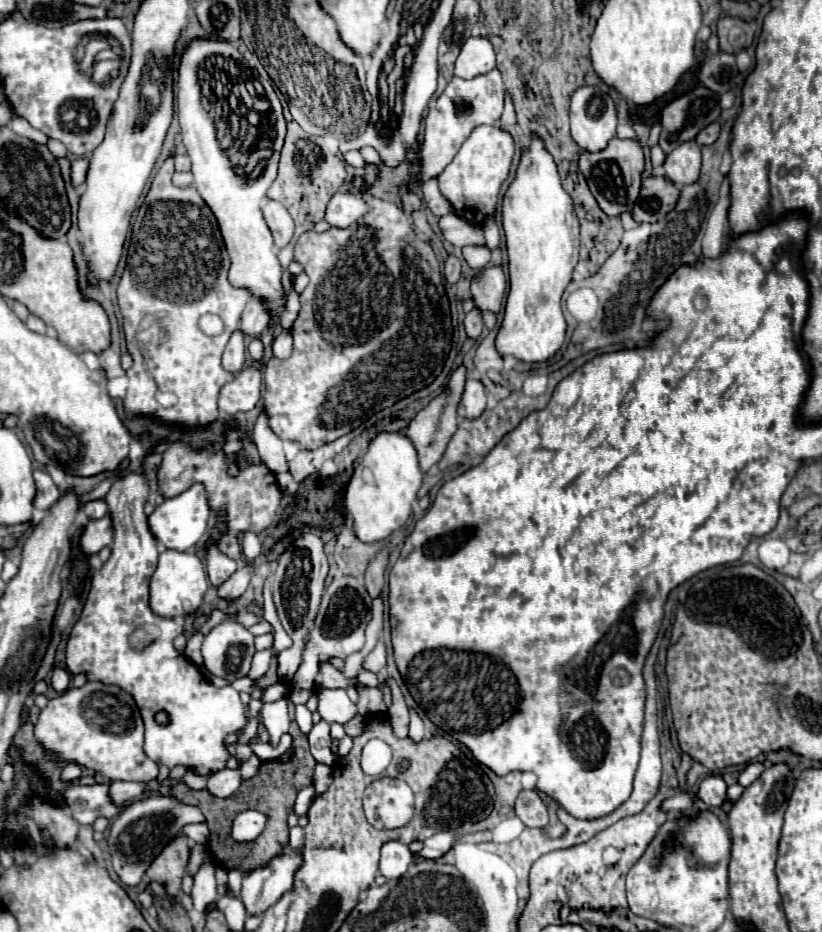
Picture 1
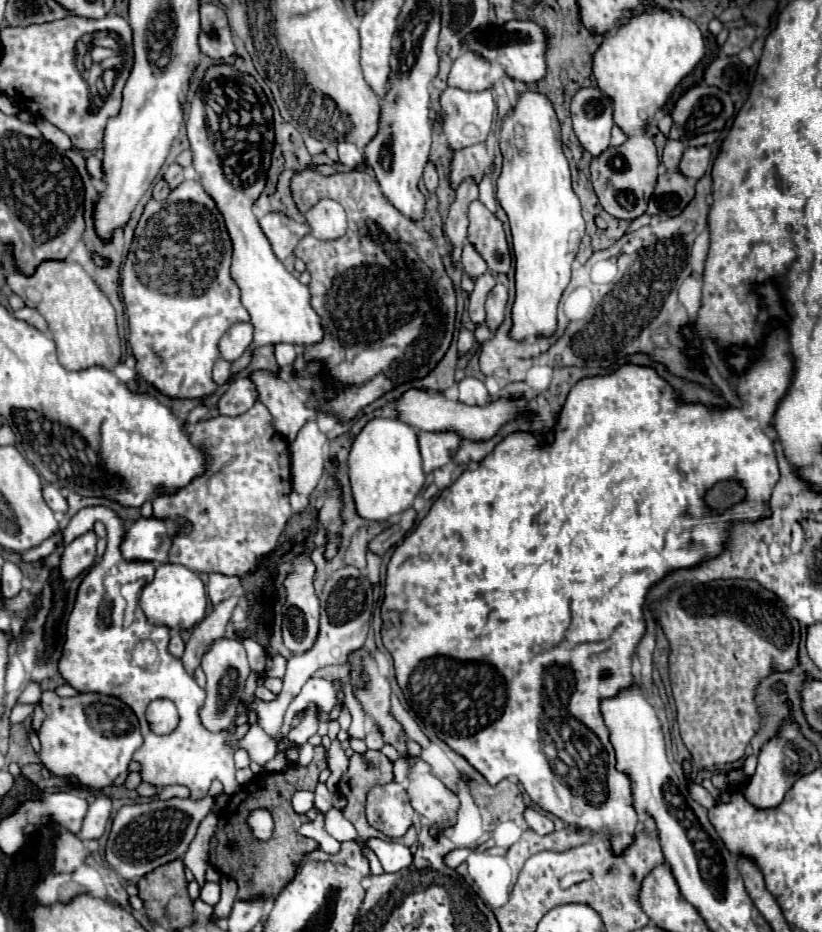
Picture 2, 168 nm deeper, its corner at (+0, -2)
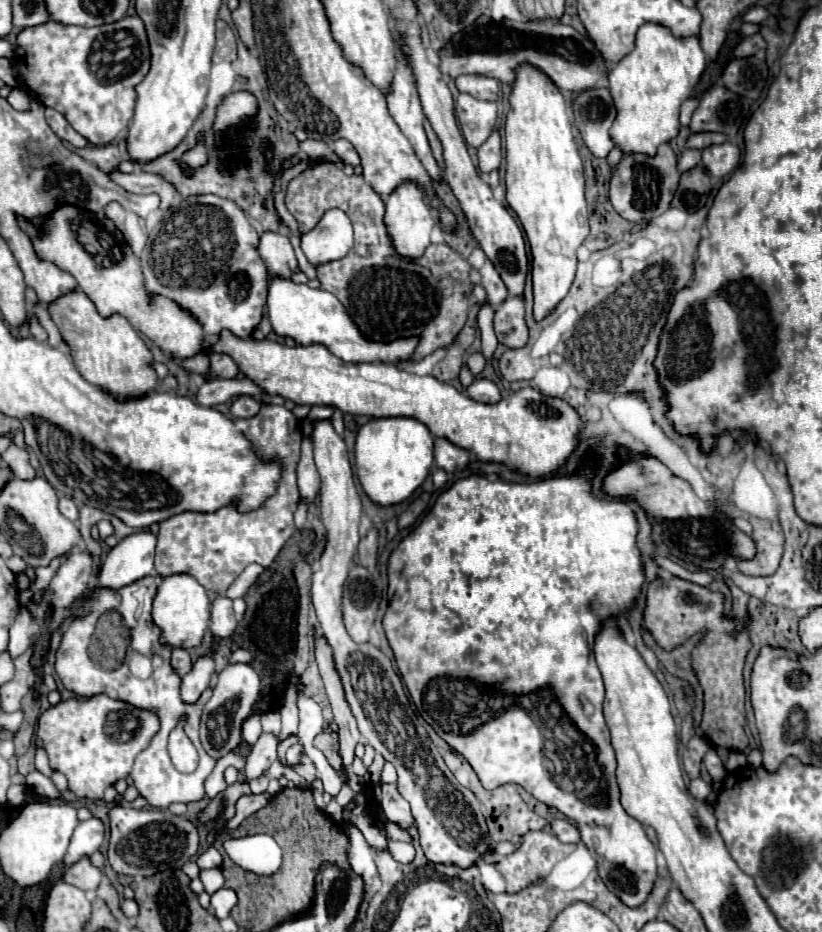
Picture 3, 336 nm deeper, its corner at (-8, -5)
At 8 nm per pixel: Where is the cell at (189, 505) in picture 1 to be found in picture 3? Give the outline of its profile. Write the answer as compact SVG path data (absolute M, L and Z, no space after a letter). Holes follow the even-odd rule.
M150 530L126 536L108 552L96 586L118 590L148 574L154 574L154 548L156 536Z

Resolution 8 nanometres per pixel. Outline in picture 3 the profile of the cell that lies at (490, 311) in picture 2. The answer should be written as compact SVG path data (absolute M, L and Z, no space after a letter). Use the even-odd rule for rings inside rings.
M508 296L494 312L494 332L500 344L508 348L522 348L528 342L528 328L524 322L522 296Z

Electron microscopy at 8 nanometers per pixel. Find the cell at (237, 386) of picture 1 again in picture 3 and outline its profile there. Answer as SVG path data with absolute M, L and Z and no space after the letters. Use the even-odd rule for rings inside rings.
M238 396L230 406L230 414L234 418L252 418L258 414L258 410L260 410L260 404L250 396Z

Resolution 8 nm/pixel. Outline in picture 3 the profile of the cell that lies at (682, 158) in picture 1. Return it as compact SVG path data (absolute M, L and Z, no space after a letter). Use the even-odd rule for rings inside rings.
M730 142L702 150L702 166L706 168L708 176L722 178L730 174L736 168L738 160L740 160L740 150Z

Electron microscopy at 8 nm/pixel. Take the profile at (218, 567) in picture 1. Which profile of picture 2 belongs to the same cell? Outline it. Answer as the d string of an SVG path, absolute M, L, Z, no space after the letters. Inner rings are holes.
M212 573L206 585L206 593L212 601L212 605L218 605L220 601L232 597L240 589L240 579L238 577L222 577L220 573Z

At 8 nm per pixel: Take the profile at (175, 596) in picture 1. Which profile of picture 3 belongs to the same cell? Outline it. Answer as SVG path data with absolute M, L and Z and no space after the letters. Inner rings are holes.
M190 574L164 576L158 584L158 594L152 608L152 620L162 630L162 642L168 642L174 648L198 646L210 624L210 606L212 602L206 590Z

